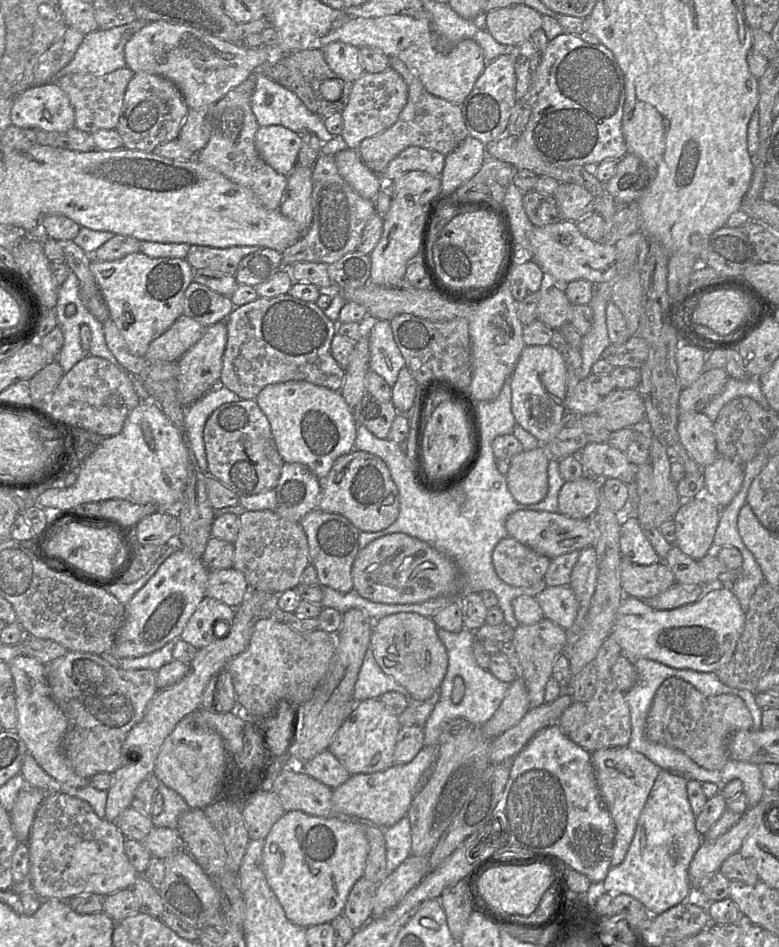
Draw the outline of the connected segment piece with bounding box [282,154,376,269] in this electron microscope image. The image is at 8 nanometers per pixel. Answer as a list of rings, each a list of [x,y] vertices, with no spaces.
[[[321,154],[312,168],[312,224],[294,245],[282,252],[282,269],[289,269],[298,262],[332,264],[340,260],[347,253],[357,251],[362,232],[372,215],[376,213],[374,202],[359,195],[340,175],[334,155]]]

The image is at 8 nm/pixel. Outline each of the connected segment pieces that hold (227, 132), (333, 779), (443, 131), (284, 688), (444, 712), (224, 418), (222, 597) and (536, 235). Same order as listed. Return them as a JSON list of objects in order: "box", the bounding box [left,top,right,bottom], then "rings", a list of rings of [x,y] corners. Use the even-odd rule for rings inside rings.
[{"box":[194,72,287,210],"rings":[[[254,72],[213,105],[210,139],[194,158],[233,182],[249,188],[265,208],[276,210],[280,208],[282,203],[287,186],[287,176],[278,173],[268,165],[256,149],[255,136],[260,126],[251,108],[251,98],[255,87],[256,76]]]},{"box":[303,750,351,789],"rings":[[[325,750],[303,764],[303,772],[331,789],[346,782],[351,774],[329,751]]]},{"box":[357,57,469,174],"rings":[[[390,57],[390,66],[402,76],[408,86],[407,103],[391,127],[364,139],[357,149],[362,161],[377,174],[382,174],[389,163],[410,146],[432,149],[446,156],[469,136],[459,104],[429,93],[417,73],[399,58]]]},{"box":[224,618,336,718],"rings":[[[261,618],[257,619],[253,626],[253,631],[251,634],[251,638],[248,644],[248,647],[239,655],[232,658],[226,665],[224,669],[227,669],[232,677],[232,682],[234,686],[234,691],[236,695],[236,709],[231,711],[234,714],[237,714],[239,717],[248,716],[250,718],[262,715],[266,713],[270,707],[279,699],[282,698],[290,698],[294,701],[304,701],[307,702],[311,699],[313,696],[315,690],[319,686],[319,684],[323,681],[325,678],[331,664],[332,660],[336,653],[336,635],[329,635],[328,633],[324,632],[321,629],[315,629],[310,632],[305,633],[299,633],[294,630],[292,630],[289,626],[286,624],[279,622],[274,619],[270,618]]]},{"box":[423,628,511,746],"rings":[[[437,628],[437,634],[446,648],[448,666],[438,689],[439,700],[423,727],[425,746],[438,746],[442,727],[451,719],[464,718],[476,726],[483,726],[497,711],[511,685],[478,666],[473,655],[474,631],[463,628],[460,632],[450,632]],[[456,678],[461,678],[465,687],[463,698],[458,704],[453,703],[451,697]]]},{"box":[203,399,284,497],"rings":[[[255,399],[218,407],[205,423],[203,438],[207,473],[239,497],[275,489],[284,461],[276,448],[268,419]]]},{"box":[205,567,250,608],"rings":[[[230,567],[209,572],[205,597],[237,608],[249,591],[250,587],[243,573]]]},{"box":[530,219,616,284],"rings":[[[562,219],[534,227],[530,234],[530,245],[532,259],[555,283],[567,284],[573,280],[586,279],[599,284],[611,283],[616,278],[615,246],[587,238],[579,231],[577,222]]]}]

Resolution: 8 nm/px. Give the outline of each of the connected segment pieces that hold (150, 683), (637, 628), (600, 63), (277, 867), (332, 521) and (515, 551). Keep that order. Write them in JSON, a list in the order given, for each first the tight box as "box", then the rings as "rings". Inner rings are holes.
[{"box":[45,651,157,779],"rings":[[[68,651],[45,665],[52,698],[67,719],[62,748],[74,771],[86,779],[99,772],[114,773],[121,766],[122,746],[129,731],[144,718],[147,706],[157,691],[156,672],[151,669],[123,670],[97,654],[78,651]]]},{"box":[609,585,746,672],"rings":[[[728,585],[706,587],[703,596],[696,602],[671,610],[656,610],[641,599],[625,596],[609,636],[621,647],[622,655],[629,659],[647,658],[676,669],[715,672],[731,660],[744,630],[745,619],[746,612]]]},{"box":[520,33,628,166],"rings":[[[571,33],[550,40],[524,98],[531,107],[531,115],[520,137],[544,161],[555,166],[584,166],[605,159],[620,160],[628,153],[622,130],[625,78],[614,54],[603,44],[589,44]]]},{"box":[262,811,369,928],"rings":[[[289,811],[272,826],[264,839],[262,868],[290,922],[308,928],[342,915],[350,890],[364,876],[369,846],[363,823],[368,822]]]},{"box":[299,508,360,593],"rings":[[[318,508],[307,513],[299,523],[307,536],[310,564],[317,571],[319,584],[342,593],[353,589],[352,564],[359,551],[360,531],[341,514]]]},{"box":[492,537,551,587],"rings":[[[512,537],[501,539],[492,552],[499,578],[514,587],[530,587],[543,580],[551,558],[539,554]]]}]

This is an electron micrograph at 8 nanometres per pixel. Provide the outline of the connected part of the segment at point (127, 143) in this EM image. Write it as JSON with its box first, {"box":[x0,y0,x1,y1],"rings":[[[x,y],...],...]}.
{"box":[116,73,189,152],"rings":[[[134,73],[124,94],[116,127],[123,148],[152,152],[157,146],[177,139],[189,108],[180,89],[169,79],[150,73]]]}

